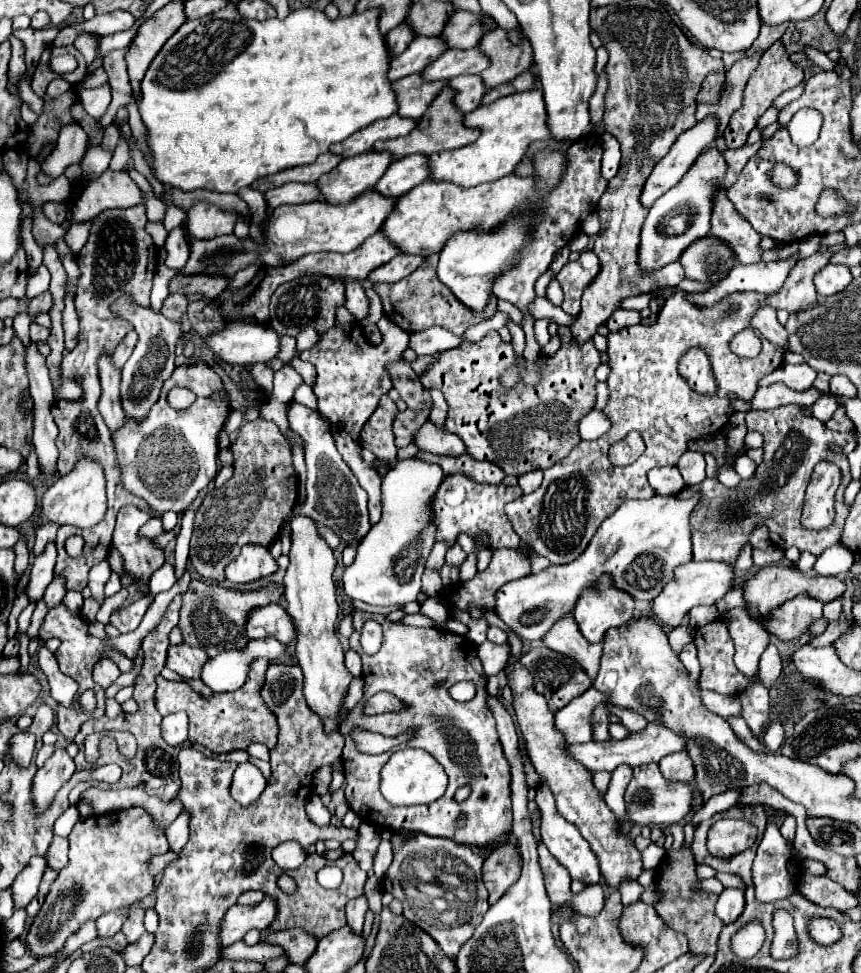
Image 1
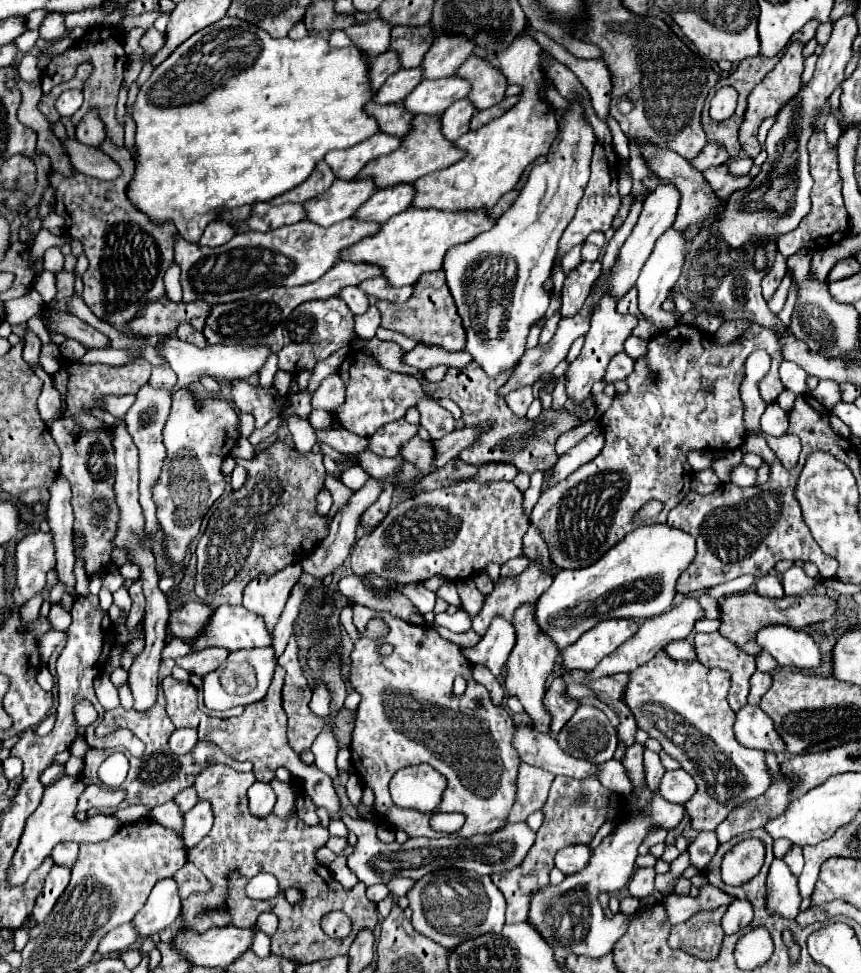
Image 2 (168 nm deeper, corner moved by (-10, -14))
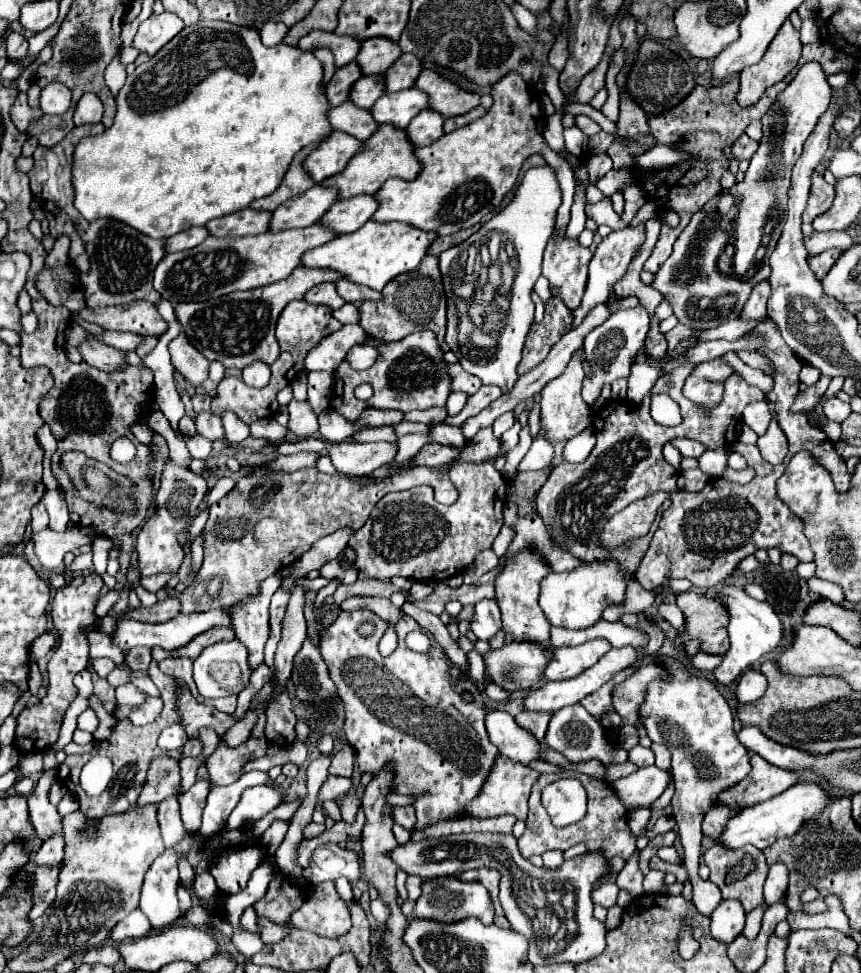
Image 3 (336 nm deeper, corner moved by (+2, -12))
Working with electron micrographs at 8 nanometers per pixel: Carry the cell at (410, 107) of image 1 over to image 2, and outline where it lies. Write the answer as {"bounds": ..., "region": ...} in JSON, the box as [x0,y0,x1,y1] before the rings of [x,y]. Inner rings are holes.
{"bounds":[364,102,412,138],"region":[[[368,102],[364,106],[364,112],[368,112],[376,124],[378,130],[396,138],[404,138],[404,134],[408,134],[410,130],[410,122],[412,122],[412,114],[406,114],[404,106],[398,104],[388,104],[388,106],[380,106],[376,102]]]}

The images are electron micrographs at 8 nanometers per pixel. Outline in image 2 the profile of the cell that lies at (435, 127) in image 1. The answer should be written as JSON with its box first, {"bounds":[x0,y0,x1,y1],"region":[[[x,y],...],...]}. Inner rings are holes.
{"bounds":[356,116,462,188],"region":[[[414,116],[412,118],[412,128],[410,132],[402,138],[402,144],[398,150],[386,154],[386,156],[380,156],[372,162],[368,162],[364,166],[364,170],[356,176],[356,178],[372,178],[372,182],[376,184],[376,188],[390,188],[390,186],[396,186],[396,184],[410,184],[426,174],[432,174],[436,170],[442,170],[442,168],[448,168],[452,166],[454,162],[458,162],[462,158],[462,150],[454,150],[454,144],[448,142],[442,132],[440,132],[440,116]]]}

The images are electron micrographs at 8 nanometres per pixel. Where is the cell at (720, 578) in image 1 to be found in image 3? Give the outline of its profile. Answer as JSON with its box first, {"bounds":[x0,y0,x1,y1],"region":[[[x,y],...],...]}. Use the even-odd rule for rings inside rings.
{"bounds":[524,646,638,712],"region":[[[624,646],[624,648],[612,648],[610,652],[606,652],[592,668],[588,668],[584,674],[578,674],[576,678],[568,678],[568,680],[558,680],[558,682],[546,682],[540,688],[532,690],[526,696],[524,708],[526,710],[534,710],[534,712],[556,712],[564,706],[570,704],[578,704],[584,696],[596,692],[602,684],[606,684],[608,680],[614,678],[616,672],[622,672],[624,668],[630,668],[634,662],[638,660],[638,650],[634,650],[632,646]]]}

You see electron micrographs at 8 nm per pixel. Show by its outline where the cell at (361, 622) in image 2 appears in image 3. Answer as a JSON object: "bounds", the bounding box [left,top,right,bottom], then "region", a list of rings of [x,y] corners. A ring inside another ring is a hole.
{"bounds":[320,610,498,830],"region":[[[344,610],[336,618],[336,622],[328,626],[320,636],[320,652],[328,666],[330,678],[336,684],[338,698],[344,702],[344,712],[346,712],[344,732],[346,732],[348,744],[356,750],[358,768],[362,772],[370,772],[376,776],[380,770],[390,766],[394,770],[392,792],[414,796],[412,806],[416,808],[416,830],[422,830],[442,820],[458,820],[466,816],[466,806],[480,794],[494,766],[494,760],[498,758],[498,748],[490,742],[484,726],[484,718],[488,714],[484,698],[474,696],[472,704],[466,704],[460,698],[462,690],[470,690],[472,694],[478,694],[480,692],[478,686],[466,676],[460,676],[458,682],[452,680],[450,660],[440,648],[434,634],[422,628],[410,616],[404,616],[396,624],[396,634],[400,640],[398,648],[394,650],[394,654],[382,658],[378,652],[378,640],[386,632],[386,628],[388,624],[380,616],[372,614],[370,610],[352,610],[352,612]],[[364,620],[376,622],[376,634],[370,638],[364,638],[356,632],[356,628]],[[414,630],[422,630],[430,638],[432,642],[430,654],[418,654],[406,646],[406,636]]]}

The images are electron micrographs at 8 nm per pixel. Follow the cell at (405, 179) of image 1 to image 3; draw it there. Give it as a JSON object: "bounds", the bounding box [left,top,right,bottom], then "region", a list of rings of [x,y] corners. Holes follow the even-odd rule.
{"bounds":[320,194,376,234],"region":[[[360,194],[354,198],[338,200],[336,206],[320,218],[322,224],[332,228],[336,234],[348,234],[366,224],[376,212],[376,198],[372,194]]]}

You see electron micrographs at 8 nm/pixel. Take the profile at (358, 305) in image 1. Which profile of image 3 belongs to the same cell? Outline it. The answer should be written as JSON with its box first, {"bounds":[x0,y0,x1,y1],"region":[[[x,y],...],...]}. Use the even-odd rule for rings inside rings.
{"bounds":[306,284,346,308],"region":[[[320,284],[320,286],[314,286],[312,290],[306,292],[306,300],[312,302],[312,304],[326,304],[330,308],[342,308],[346,302],[342,300],[342,296],[338,296],[336,292],[336,286],[334,284]]]}

